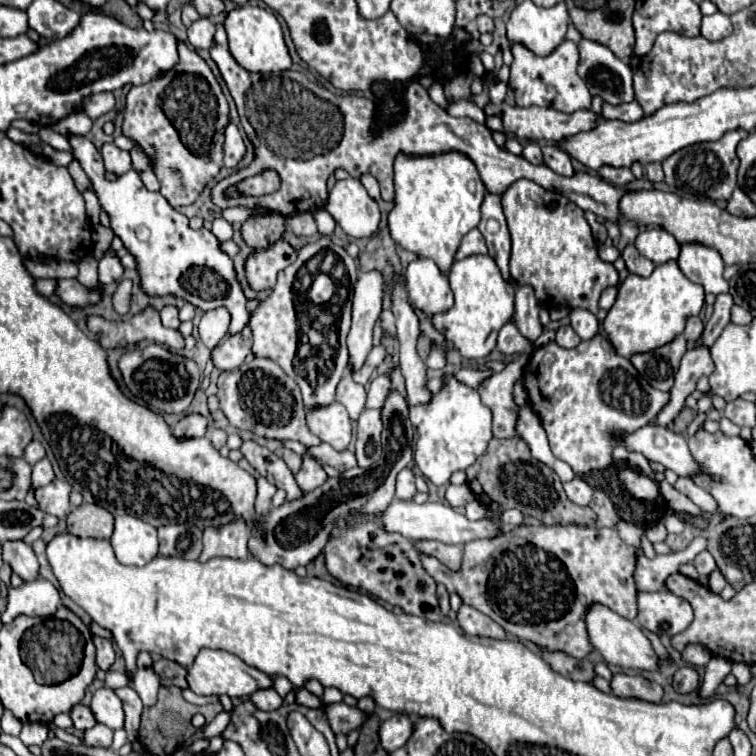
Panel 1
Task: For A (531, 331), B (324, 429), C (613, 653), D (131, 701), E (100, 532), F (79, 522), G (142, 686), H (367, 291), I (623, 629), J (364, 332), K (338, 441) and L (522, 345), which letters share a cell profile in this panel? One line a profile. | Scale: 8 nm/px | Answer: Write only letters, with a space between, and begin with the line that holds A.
A
B K
C I
D
E F
G
H J
L

